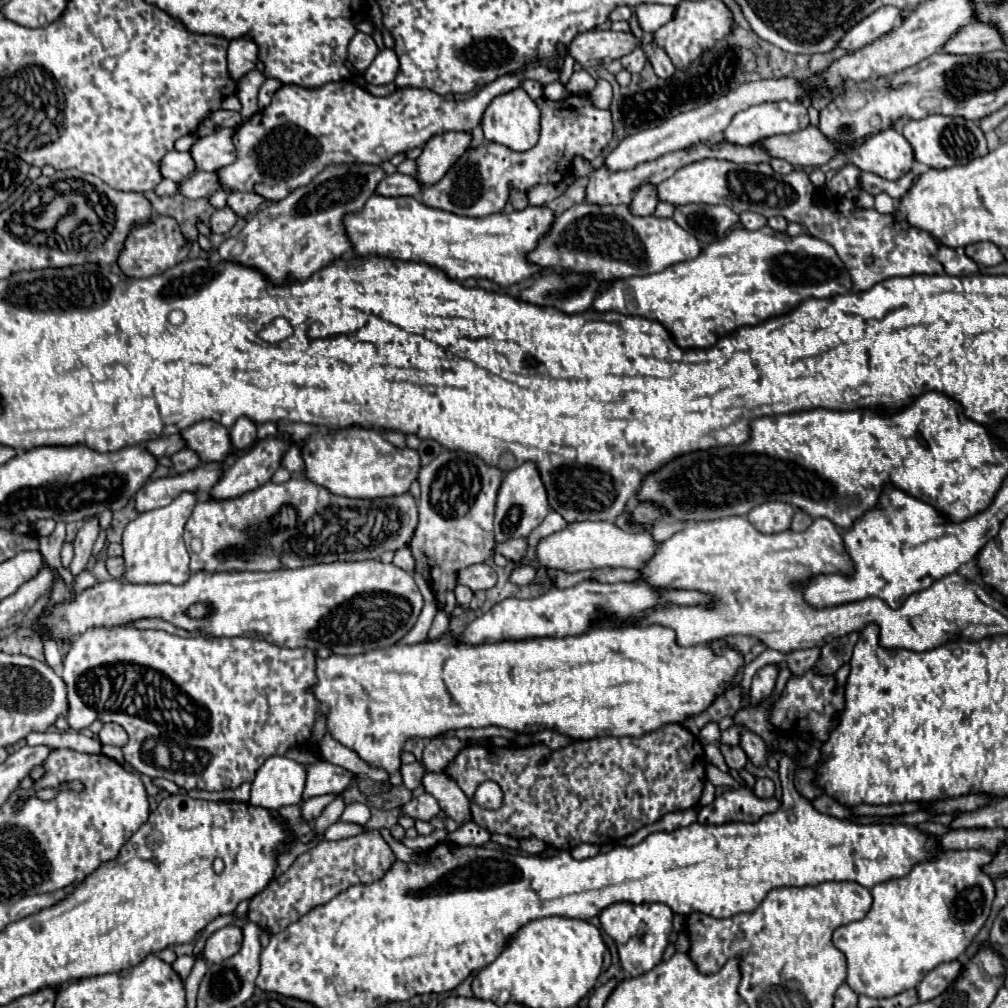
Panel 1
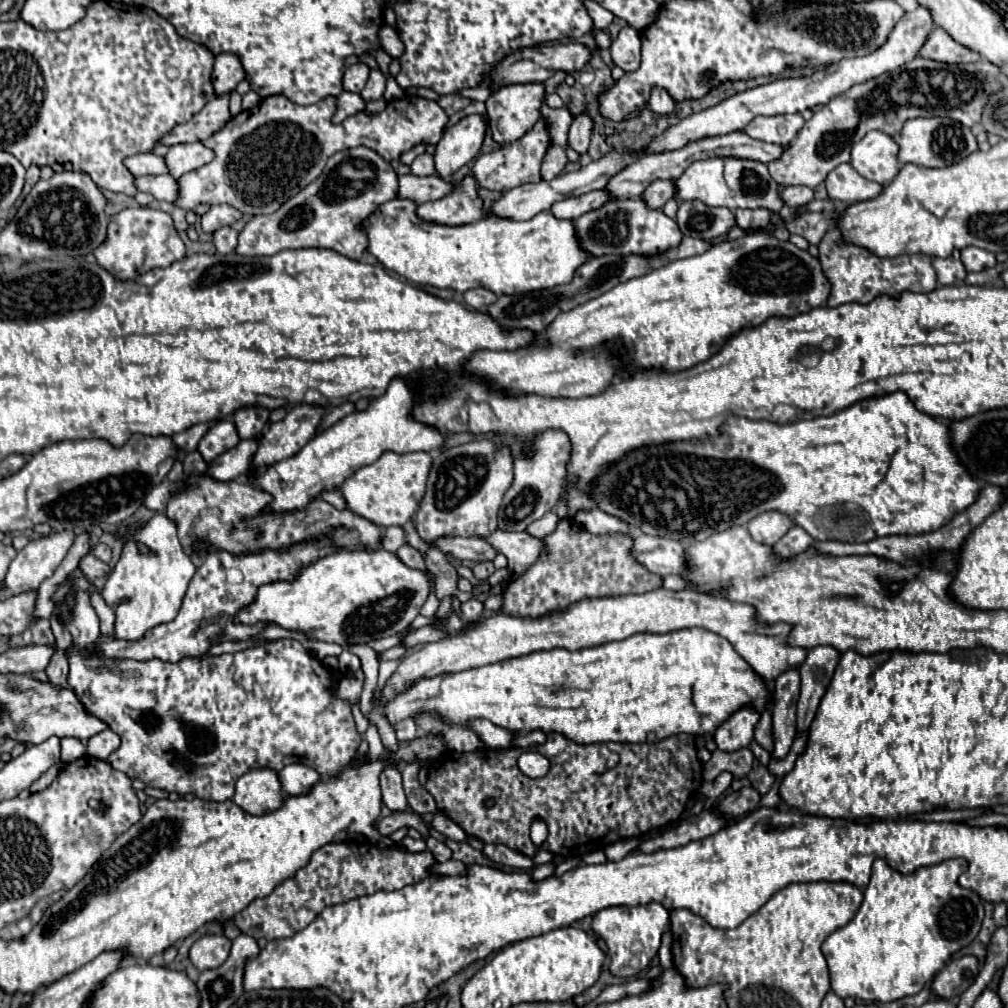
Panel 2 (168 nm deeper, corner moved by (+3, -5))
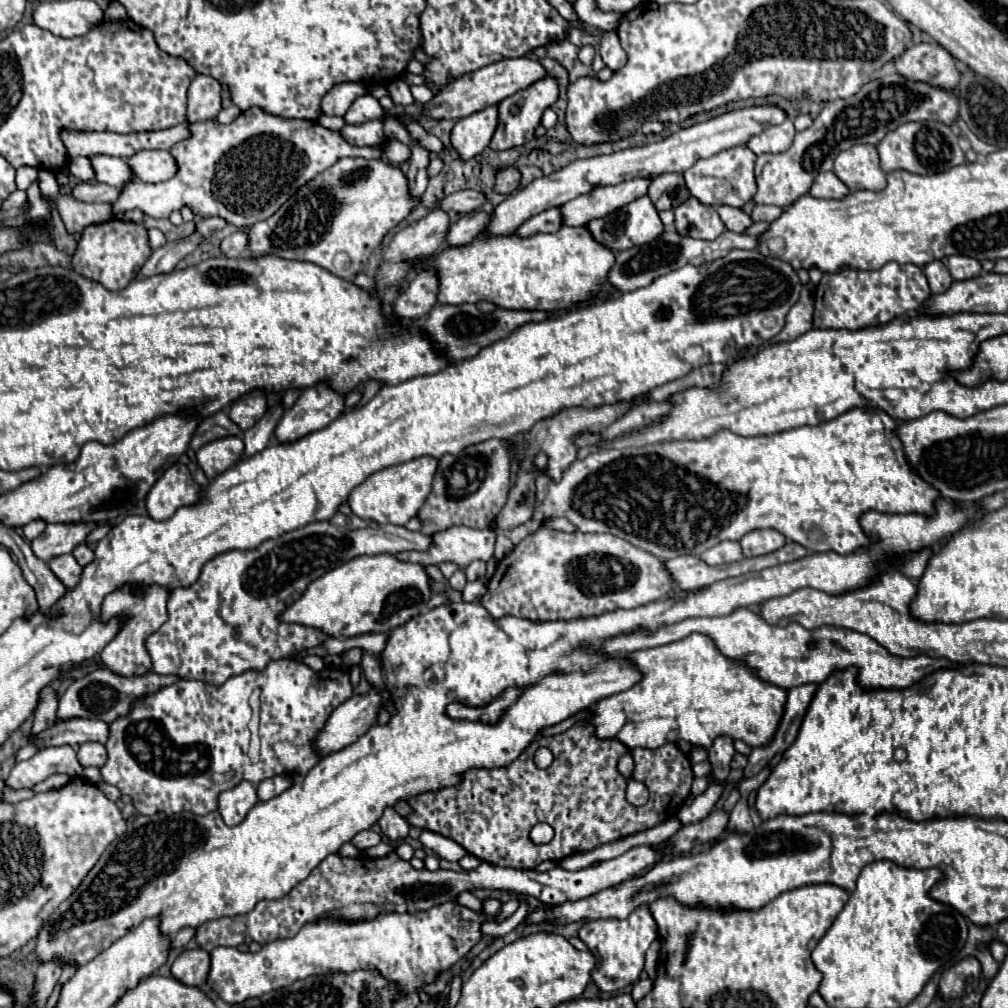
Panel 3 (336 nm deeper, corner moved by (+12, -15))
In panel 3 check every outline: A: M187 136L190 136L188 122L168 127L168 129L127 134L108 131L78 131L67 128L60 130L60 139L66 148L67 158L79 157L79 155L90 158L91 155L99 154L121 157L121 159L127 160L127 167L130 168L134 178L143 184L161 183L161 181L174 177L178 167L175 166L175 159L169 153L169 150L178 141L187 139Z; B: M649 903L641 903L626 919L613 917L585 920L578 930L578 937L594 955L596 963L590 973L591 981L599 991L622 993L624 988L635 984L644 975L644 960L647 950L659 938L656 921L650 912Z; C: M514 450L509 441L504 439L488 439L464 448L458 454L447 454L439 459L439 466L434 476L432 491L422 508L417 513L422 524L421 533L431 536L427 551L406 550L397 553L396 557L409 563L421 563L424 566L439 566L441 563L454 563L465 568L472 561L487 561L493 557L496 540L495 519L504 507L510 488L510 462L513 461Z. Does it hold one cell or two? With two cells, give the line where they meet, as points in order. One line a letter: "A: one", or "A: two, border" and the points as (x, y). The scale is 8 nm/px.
A: two, border (168, 150), (137, 150), (127, 160)
B: one
C: two, border (493, 527), (473, 528), (465, 524), (452, 524), (430, 535)

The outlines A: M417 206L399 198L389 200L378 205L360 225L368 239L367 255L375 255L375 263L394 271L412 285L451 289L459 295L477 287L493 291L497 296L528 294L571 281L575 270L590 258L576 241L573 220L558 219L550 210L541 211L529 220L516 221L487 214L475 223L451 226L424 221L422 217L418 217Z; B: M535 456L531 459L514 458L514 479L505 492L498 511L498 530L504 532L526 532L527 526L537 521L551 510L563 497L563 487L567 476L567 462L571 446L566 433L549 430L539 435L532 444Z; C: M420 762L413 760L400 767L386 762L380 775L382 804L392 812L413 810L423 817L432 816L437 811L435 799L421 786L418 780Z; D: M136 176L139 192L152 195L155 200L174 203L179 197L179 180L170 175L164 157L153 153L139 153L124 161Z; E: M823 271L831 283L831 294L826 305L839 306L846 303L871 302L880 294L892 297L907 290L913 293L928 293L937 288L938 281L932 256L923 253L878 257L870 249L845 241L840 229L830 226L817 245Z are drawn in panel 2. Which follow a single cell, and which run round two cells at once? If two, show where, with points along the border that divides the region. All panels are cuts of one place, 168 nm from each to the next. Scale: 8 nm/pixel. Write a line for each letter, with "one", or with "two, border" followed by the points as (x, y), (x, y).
A: one
B: one
C: two, border (399, 767), (402, 787), (409, 808)
D: two, border (169, 174), (139, 175), (136, 177)
E: one

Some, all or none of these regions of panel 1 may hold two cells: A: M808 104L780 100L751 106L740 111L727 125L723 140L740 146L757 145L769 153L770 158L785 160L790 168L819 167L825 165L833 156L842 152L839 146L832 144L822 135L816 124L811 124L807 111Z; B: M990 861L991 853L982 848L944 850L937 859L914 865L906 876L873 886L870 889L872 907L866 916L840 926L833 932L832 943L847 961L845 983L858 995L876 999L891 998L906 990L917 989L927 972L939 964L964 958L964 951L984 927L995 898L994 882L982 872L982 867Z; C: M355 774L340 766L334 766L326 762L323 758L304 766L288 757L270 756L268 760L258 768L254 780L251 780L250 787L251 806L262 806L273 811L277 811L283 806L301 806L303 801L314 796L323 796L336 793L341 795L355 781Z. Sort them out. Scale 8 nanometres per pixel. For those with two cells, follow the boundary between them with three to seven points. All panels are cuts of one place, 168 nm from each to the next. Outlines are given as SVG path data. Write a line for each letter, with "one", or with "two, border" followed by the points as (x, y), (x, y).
A: two, border (811, 124), (788, 134), (770, 135), (755, 143)
B: one
C: two, border (305, 766), (305, 782), (301, 793), (303, 800)

